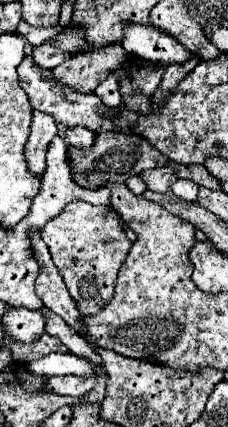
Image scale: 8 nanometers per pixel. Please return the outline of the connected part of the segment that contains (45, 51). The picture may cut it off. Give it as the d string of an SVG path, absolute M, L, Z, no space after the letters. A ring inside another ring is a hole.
M44 42L44 44L36 46L32 56L34 56L34 62L36 62L38 66L48 68L48 70L56 68L58 64L62 64L64 60L68 60L68 58L70 58L70 56L66 56L64 52L58 52L50 42Z

